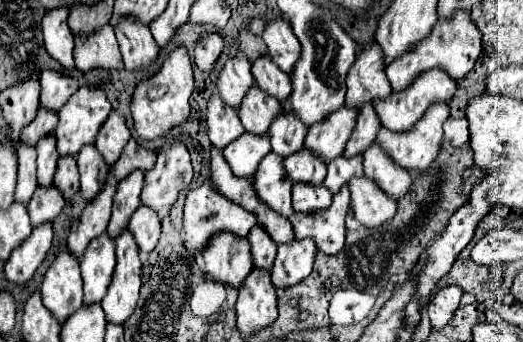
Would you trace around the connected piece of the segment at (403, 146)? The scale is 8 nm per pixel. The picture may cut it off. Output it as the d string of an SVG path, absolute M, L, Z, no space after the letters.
M437 102L437 106L429 106L429 110L425 110L425 118L421 118L421 122L417 122L417 126L413 126L413 130L407 130L405 134L393 134L393 130L385 130L385 126L381 126L377 134L377 144L381 144L399 166L423 174L431 168L431 162L437 158L437 150L443 140L441 126L447 118L449 118L449 106L445 102Z

